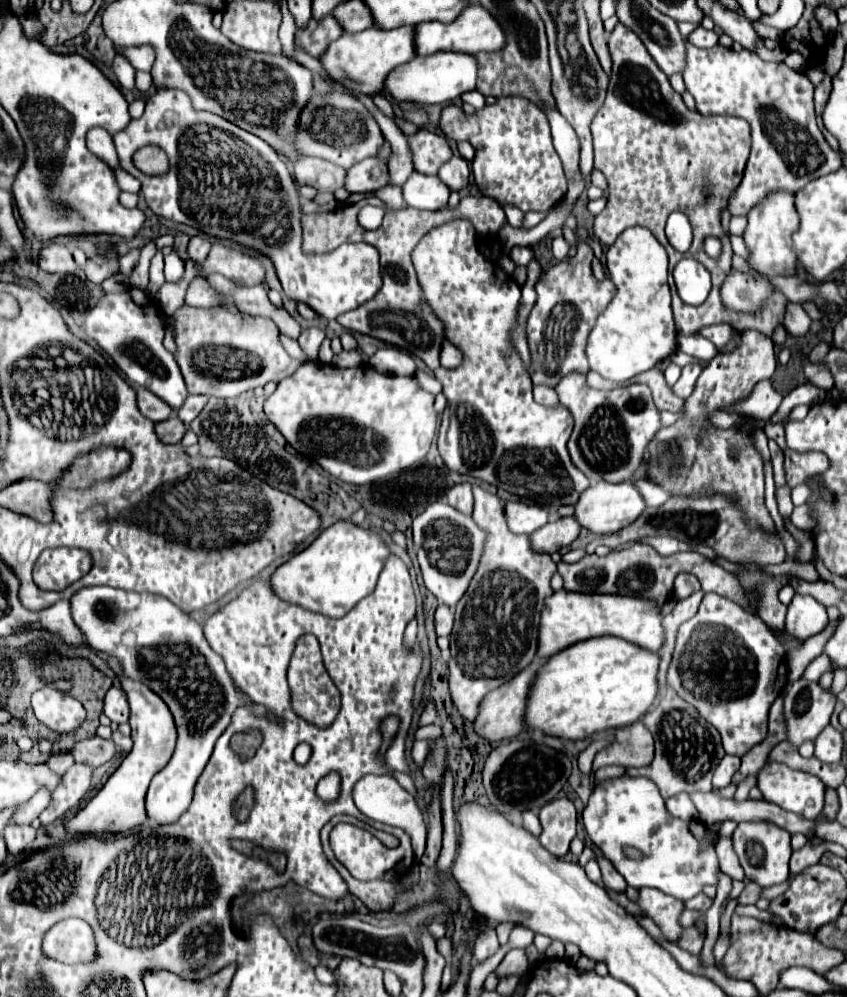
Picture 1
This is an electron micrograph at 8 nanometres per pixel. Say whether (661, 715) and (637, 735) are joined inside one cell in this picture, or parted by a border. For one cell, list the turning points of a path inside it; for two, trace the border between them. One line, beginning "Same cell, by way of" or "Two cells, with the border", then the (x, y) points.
Two cells, with the border (627, 769), (647, 766), (654, 757), (653, 736), (641, 719)

